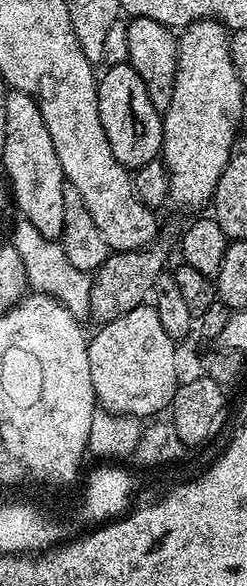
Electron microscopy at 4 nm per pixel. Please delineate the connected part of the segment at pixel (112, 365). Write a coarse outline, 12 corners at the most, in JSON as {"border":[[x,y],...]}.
{"border":[[146,303],[88,338],[93,396],[153,419],[177,393],[178,346]]}

